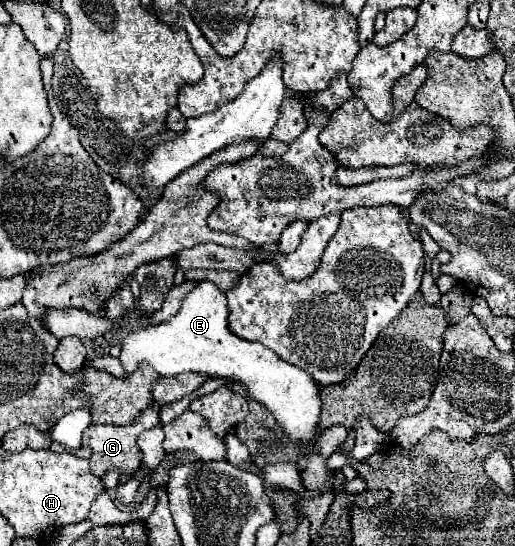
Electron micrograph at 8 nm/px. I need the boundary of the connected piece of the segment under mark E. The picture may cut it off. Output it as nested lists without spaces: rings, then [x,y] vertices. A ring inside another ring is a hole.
[[[200,281],[184,297],[180,311],[170,321],[134,329],[122,339],[120,361],[122,361],[122,367],[126,369],[126,375],[132,375],[142,363],[148,363],[160,377],[174,377],[174,375],[192,371],[192,373],[204,373],[204,375],[210,375],[210,377],[224,377],[224,379],[230,379],[230,381],[238,381],[238,383],[248,387],[250,395],[256,401],[260,401],[262,405],[266,405],[274,413],[278,425],[284,427],[290,441],[294,441],[298,445],[308,445],[310,441],[314,441],[314,435],[316,435],[314,429],[318,425],[318,415],[320,415],[320,397],[318,397],[316,381],[310,375],[306,375],[302,369],[282,361],[266,345],[246,341],[246,339],[238,337],[236,333],[232,333],[230,327],[228,327],[228,315],[230,315],[230,311],[228,311],[226,295],[214,283]]]

